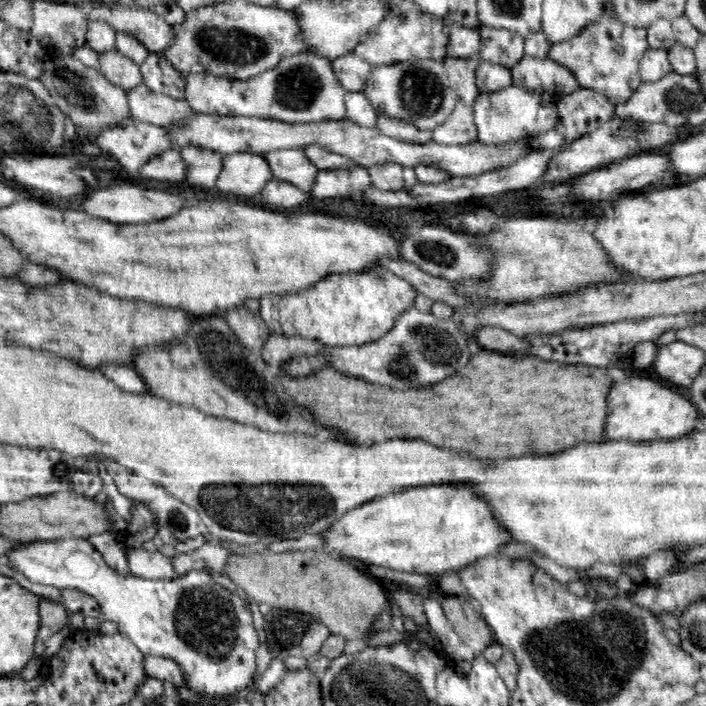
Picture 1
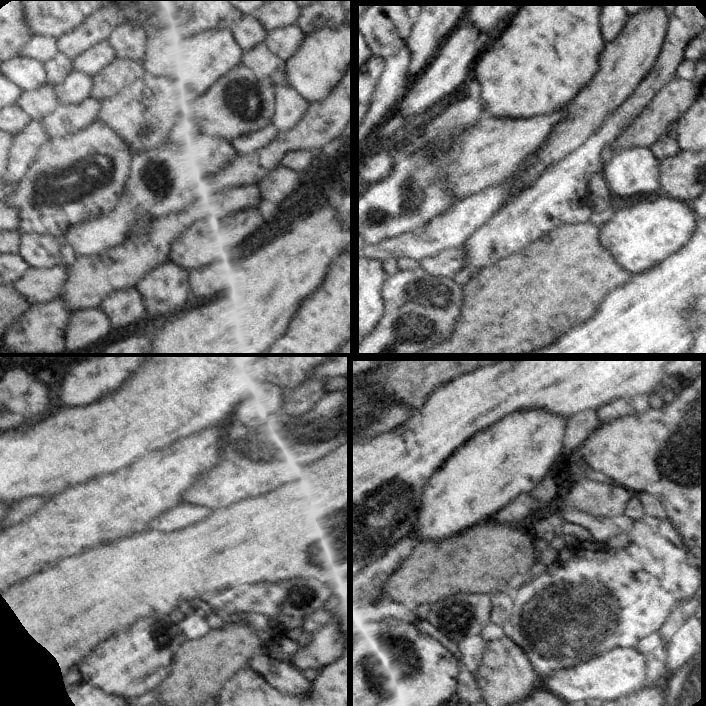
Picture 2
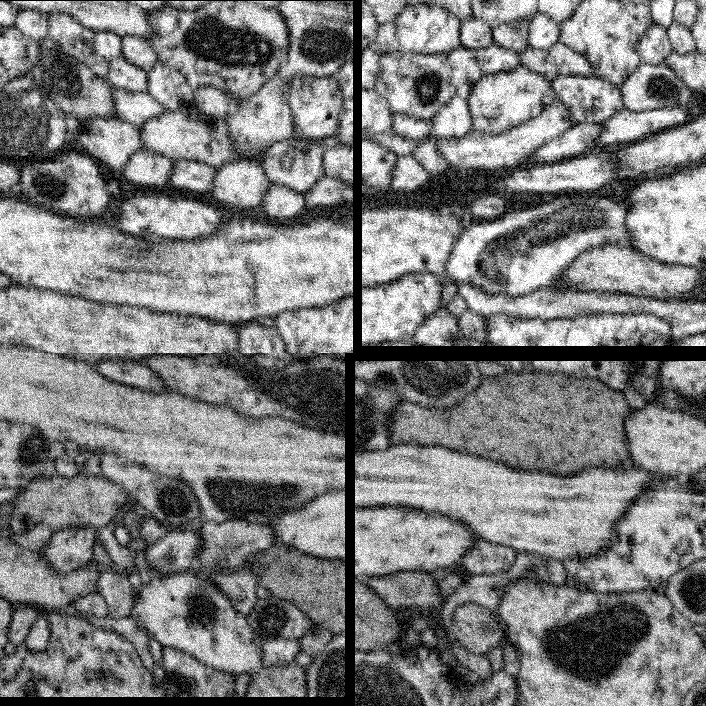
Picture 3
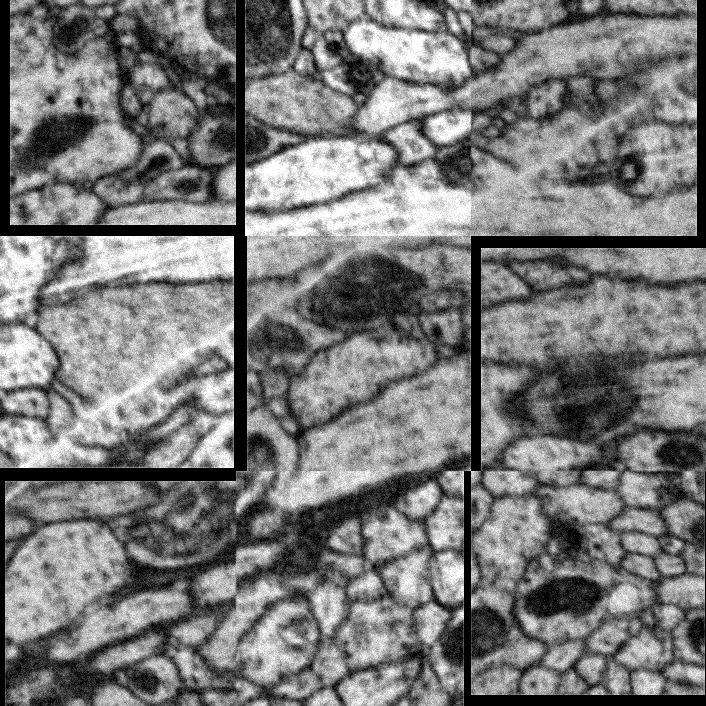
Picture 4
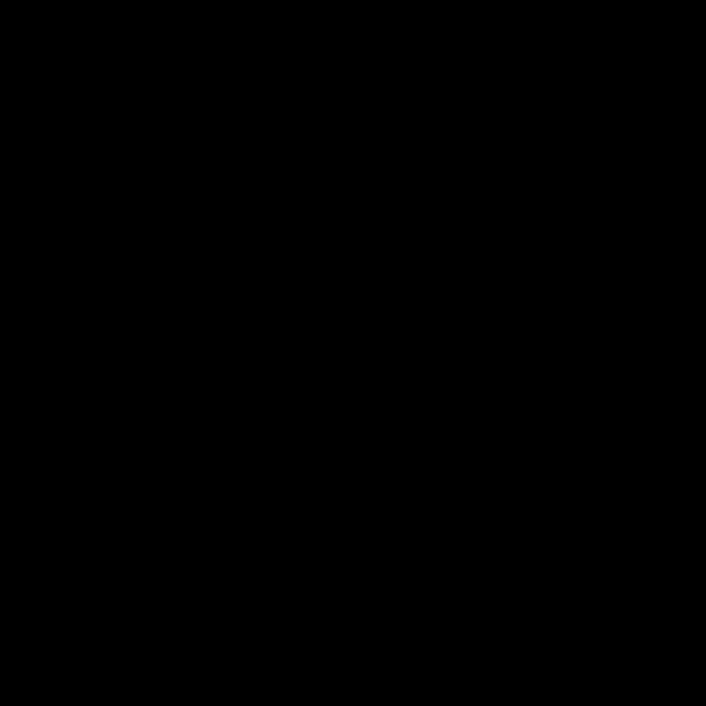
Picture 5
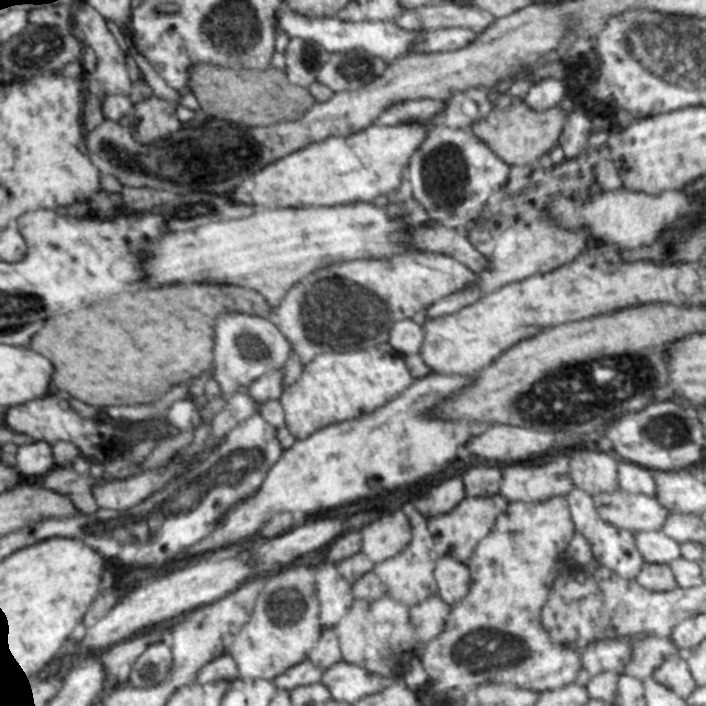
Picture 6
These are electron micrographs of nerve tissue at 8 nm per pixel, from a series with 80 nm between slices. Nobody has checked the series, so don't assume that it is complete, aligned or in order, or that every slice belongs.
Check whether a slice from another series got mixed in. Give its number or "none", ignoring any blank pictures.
none

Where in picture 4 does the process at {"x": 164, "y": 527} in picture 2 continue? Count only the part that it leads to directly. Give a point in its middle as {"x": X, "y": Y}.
{"x": 538, "y": 274}

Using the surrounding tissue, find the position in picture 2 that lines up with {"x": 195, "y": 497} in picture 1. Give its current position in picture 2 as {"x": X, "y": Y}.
{"x": 298, "y": 568}

